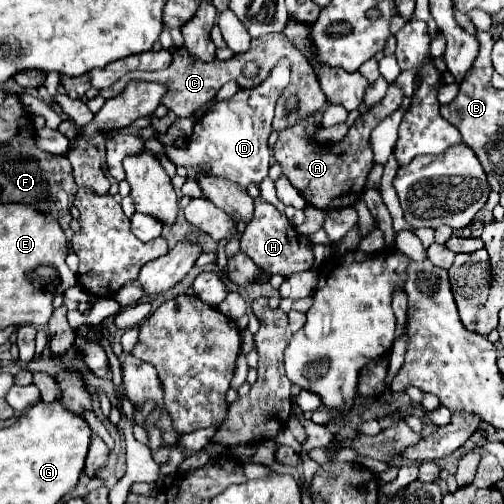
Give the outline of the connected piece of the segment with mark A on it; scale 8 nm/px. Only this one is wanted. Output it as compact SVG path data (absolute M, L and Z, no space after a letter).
M391 85L387 89L385 99L379 101L377 105L373 105L367 115L361 115L355 121L355 125L349 129L347 137L341 143L333 143L331 149L325 145L317 145L313 139L307 137L317 129L313 125L311 117L305 119L303 123L297 123L295 127L279 133L279 139L273 145L275 159L281 163L283 173L289 177L291 185L297 191L301 191L301 195L307 199L309 205L323 209L323 211L331 211L337 207L349 207L349 205L357 203L359 195L363 193L367 175L373 167L373 151L369 147L369 135L371 135L373 127L377 127L377 123L381 123L381 119L385 119L387 115L391 115L393 111L397 111L401 107L401 101L403 101L401 87Z

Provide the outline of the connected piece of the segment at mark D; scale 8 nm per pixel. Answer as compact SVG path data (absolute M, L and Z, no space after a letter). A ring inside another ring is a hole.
M283 59L271 73L271 77L253 89L241 89L231 99L217 103L207 115L195 123L195 131L187 141L185 151L169 151L163 145L165 155L175 165L183 165L189 171L189 179L195 179L197 169L207 171L215 177L225 177L243 187L249 183L261 183L269 171L269 147L267 139L271 135L271 121L277 97L289 85L289 65Z

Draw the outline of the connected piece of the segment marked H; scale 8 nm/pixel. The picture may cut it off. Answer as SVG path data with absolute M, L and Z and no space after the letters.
M261 197L255 199L255 215L241 237L241 251L249 255L269 275L281 273L289 277L291 273L307 271L313 265L313 253L311 253L311 245L307 243L307 237L299 235L293 229L287 215L275 209L271 203L263 201Z

